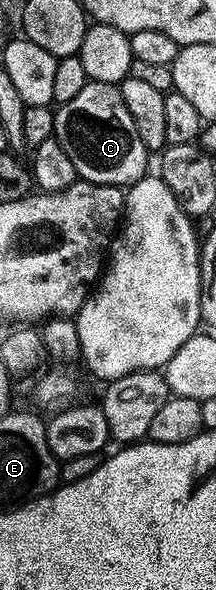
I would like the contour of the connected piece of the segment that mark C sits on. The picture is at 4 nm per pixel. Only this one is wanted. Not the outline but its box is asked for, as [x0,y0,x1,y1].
[53,82,151,186]

